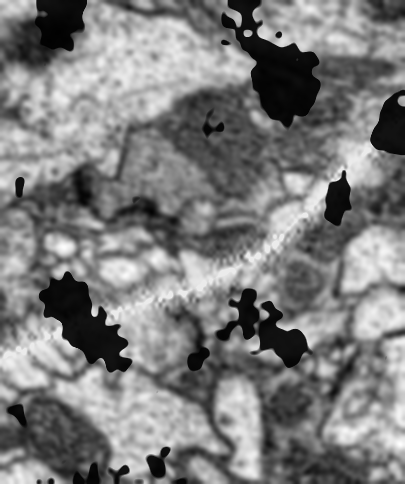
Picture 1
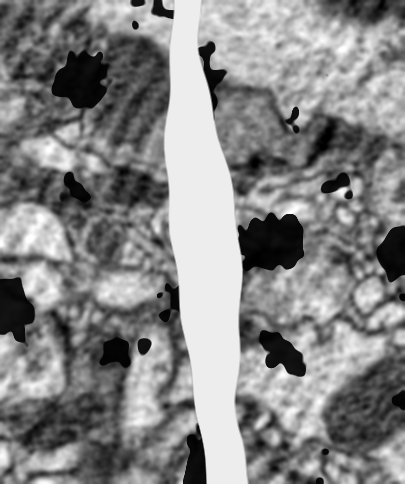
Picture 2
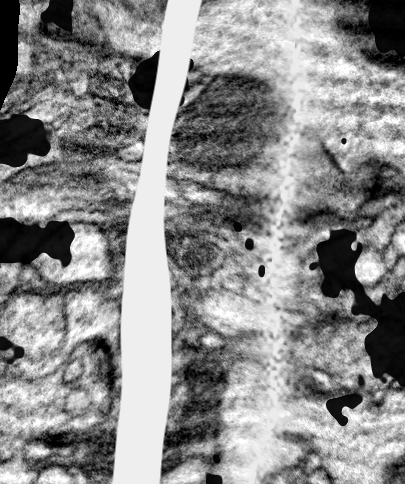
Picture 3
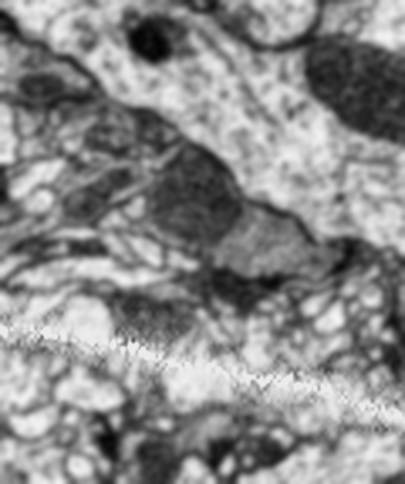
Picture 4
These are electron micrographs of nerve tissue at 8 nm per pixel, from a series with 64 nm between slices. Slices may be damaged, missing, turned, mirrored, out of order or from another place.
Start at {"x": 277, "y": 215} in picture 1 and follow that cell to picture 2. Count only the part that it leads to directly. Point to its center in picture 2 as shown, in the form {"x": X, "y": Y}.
{"x": 88, "y": 160}

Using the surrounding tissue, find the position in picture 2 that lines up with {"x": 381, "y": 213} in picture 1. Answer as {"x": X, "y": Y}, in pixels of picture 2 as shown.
{"x": 21, "y": 191}

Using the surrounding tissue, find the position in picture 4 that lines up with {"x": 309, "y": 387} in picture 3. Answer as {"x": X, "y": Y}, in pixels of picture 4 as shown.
{"x": 264, "y": 449}

